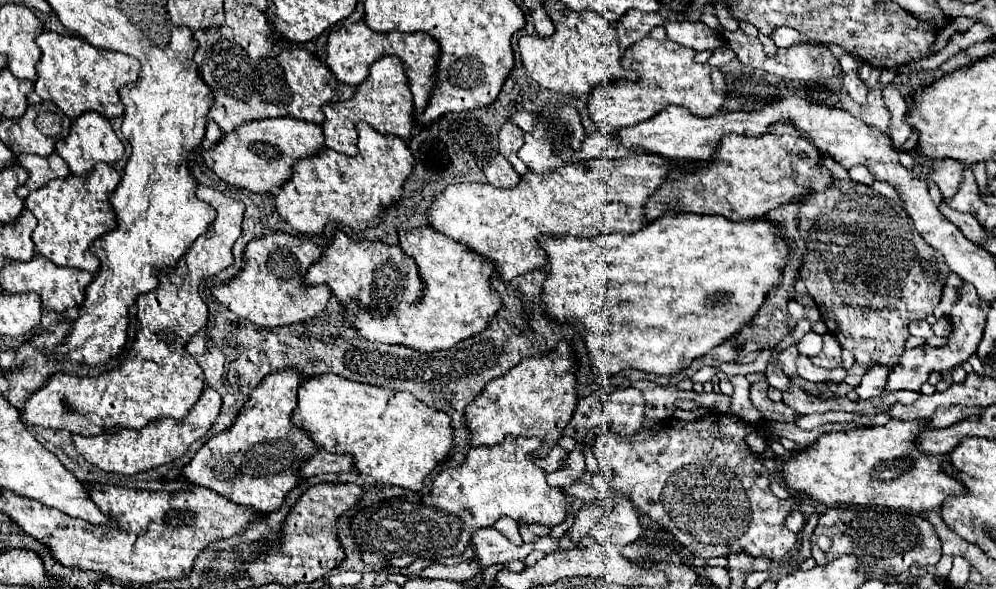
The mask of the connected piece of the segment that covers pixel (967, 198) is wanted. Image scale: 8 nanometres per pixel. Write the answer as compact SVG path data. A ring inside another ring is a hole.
M965 166L965 170L963 170L963 182L959 184L957 194L951 200L947 200L947 204L959 212L969 212L971 208L975 208L979 204L977 182L975 182L975 176L969 166Z

